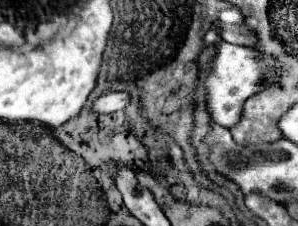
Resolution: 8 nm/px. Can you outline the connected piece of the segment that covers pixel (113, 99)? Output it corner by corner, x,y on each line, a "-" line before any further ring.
117,92
117,94
103,94
99,96
93,104
91,110
95,114
113,114
117,110
123,110
129,102
129,96
125,92

